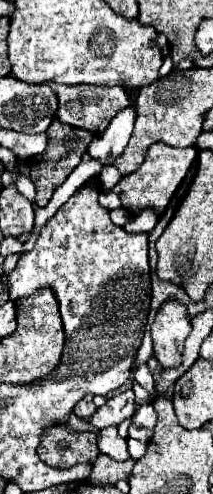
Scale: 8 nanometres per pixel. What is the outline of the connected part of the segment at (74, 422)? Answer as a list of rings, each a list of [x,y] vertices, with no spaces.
[[[70,413],[68,415],[68,419],[66,419],[66,423],[64,423],[68,429],[72,429],[72,431],[92,431],[92,433],[96,433],[96,435],[100,435],[100,429],[96,429],[90,421],[84,421],[84,419],[80,419],[80,417],[76,417],[74,413]]]

